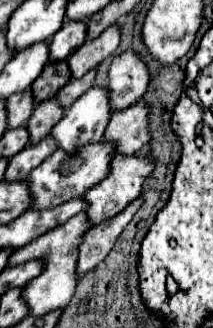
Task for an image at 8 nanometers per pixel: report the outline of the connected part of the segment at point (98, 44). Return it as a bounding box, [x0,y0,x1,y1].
[68,27,120,79]

